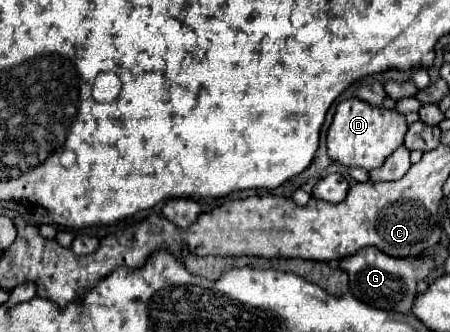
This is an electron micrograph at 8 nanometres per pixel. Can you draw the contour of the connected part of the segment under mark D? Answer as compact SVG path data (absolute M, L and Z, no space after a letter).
M350 98L346 102L340 102L334 114L334 120L328 128L326 136L326 148L332 162L338 162L346 168L364 168L374 170L382 166L382 162L398 148L402 146L402 138L408 130L408 124L404 120L404 114L388 108L370 106L358 98Z

